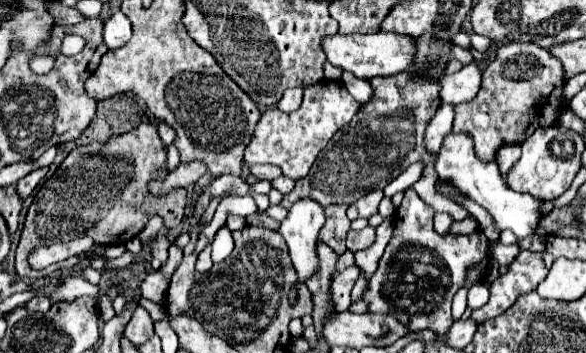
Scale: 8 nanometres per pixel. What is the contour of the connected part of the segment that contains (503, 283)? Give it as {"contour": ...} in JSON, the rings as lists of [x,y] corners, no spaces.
{"contour":[[[520,251],[520,255],[508,267],[508,273],[492,283],[488,303],[472,311],[472,319],[484,323],[486,319],[504,313],[514,305],[514,301],[520,295],[534,291],[538,283],[546,279],[546,275],[548,275],[548,267],[544,265],[542,253]]]}

